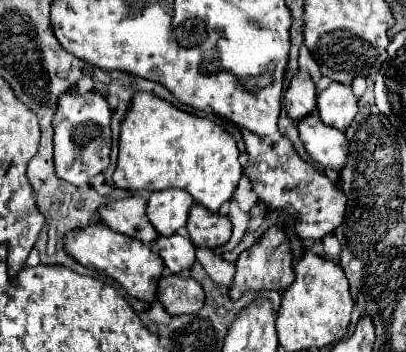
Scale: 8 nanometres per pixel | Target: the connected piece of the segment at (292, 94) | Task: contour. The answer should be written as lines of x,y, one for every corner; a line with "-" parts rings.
299,70
293,78
291,78
291,84
285,92
285,108
287,108
287,114
289,118
293,118
295,122
305,118
307,114
311,114
317,106
317,90
315,90
315,84
311,80
311,76
303,70

